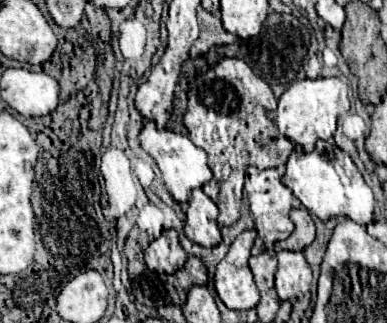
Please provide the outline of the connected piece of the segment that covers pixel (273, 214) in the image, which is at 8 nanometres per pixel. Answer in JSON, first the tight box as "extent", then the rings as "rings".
{"extent":[245,168,301,249],"rings":[[[249,168],[245,176],[245,190],[249,194],[249,206],[253,214],[254,228],[257,230],[256,242],[264,249],[271,249],[271,246],[279,240],[289,238],[293,232],[293,222],[289,218],[289,212],[295,207],[301,206],[301,202],[293,195],[293,192],[281,182],[281,176],[277,170],[257,170]]]}

